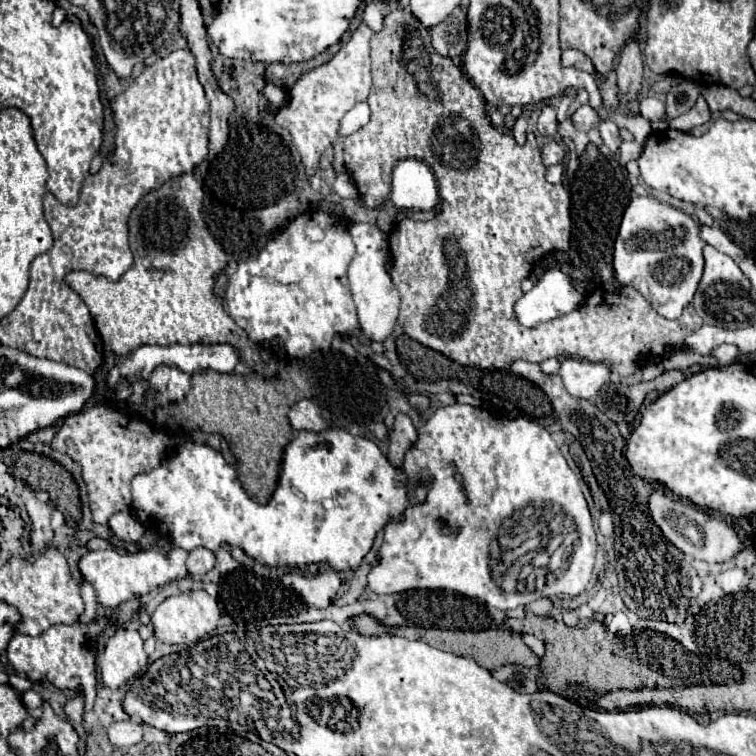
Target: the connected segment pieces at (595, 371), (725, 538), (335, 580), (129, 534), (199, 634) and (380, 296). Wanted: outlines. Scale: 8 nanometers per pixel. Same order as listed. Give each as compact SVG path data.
M565 359L559 371L565 389L573 397L591 399L599 393L599 389L609 383L611 369L603 363L579 361L579 359Z
M661 487L651 491L651 495L649 495L649 511L651 511L651 517L653 517L655 525L663 531L663 535L677 549L681 549L689 557L703 559L707 563L721 563L721 561L727 561L727 559L735 557L743 549L741 539L737 537L737 533L725 521L719 521L719 519L703 513L701 509L697 509L691 503L683 503L683 501L673 499Z
M299 571L293 573L285 573L281 577L281 581L295 589L299 593L299 597L303 599L303 603L315 607L315 609L327 609L333 603L335 593L339 591L343 577L335 571L327 571L327 573L319 573L315 577L305 577Z
M119 511L119 513L111 515L109 527L123 541L139 541L145 531L143 525L139 523L139 519L135 517L135 513L131 513L131 511Z
M181 591L157 605L157 609L151 615L151 625L155 629L155 637L167 645L193 645L197 641L207 639L215 631L215 627L219 625L219 617L219 605L211 595L207 595L205 591Z
M355 223L349 227L357 255L349 265L349 289L357 305L357 315L365 337L371 341L385 341L393 333L393 325L399 315L399 295L385 269L385 257L389 253L387 235L373 223Z

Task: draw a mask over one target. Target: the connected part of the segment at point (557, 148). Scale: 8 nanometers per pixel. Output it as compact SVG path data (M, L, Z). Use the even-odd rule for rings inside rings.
M549 139L549 141L543 145L543 163L545 163L545 165L561 163L563 157L565 157L565 147L563 147L561 141Z

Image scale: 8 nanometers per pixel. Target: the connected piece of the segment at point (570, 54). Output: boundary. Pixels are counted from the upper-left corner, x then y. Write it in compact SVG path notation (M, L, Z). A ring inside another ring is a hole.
M567 49L562 52L561 62L563 65L571 65L571 67L577 67L581 71L595 71L593 67L593 61L589 59L585 54L575 49Z

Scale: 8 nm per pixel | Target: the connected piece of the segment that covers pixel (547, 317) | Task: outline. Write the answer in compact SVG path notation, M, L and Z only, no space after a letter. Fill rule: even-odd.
M551 269L515 303L515 313L519 323L535 327L579 309L581 303L583 295L573 287L569 275L561 269Z

